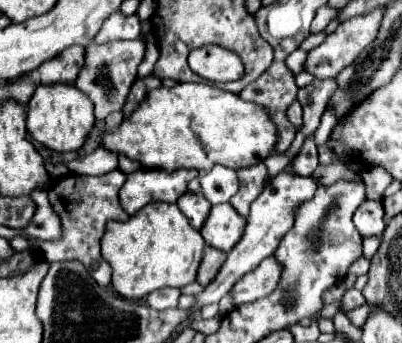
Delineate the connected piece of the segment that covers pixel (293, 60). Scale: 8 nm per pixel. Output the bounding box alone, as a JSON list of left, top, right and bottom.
[286,50,306,74]

